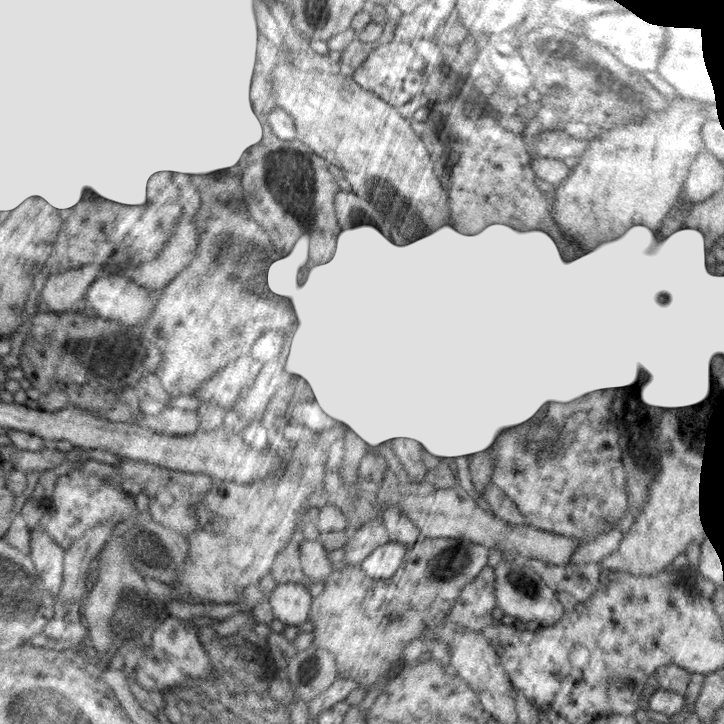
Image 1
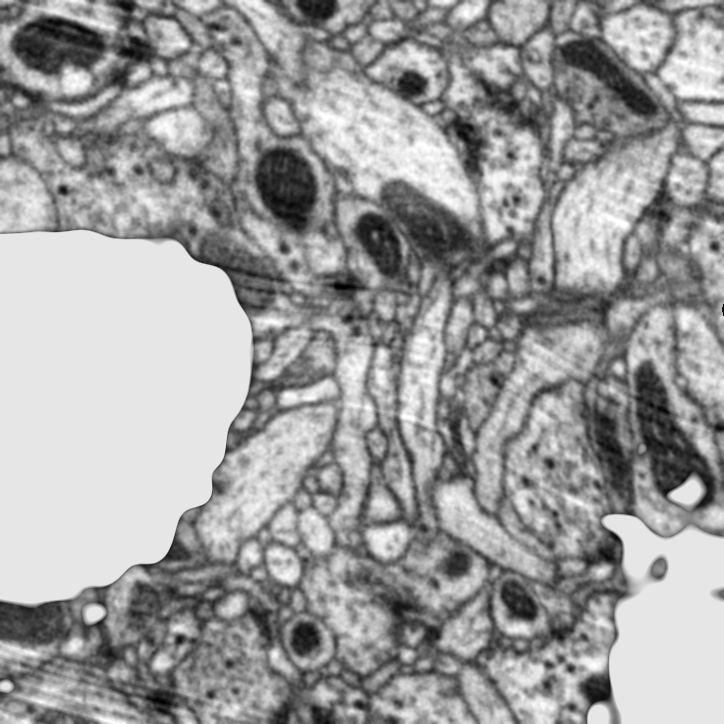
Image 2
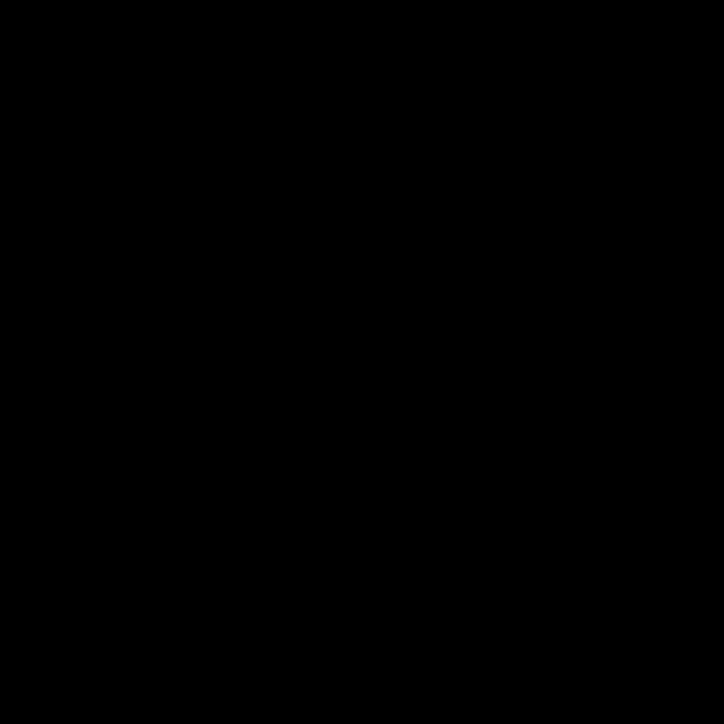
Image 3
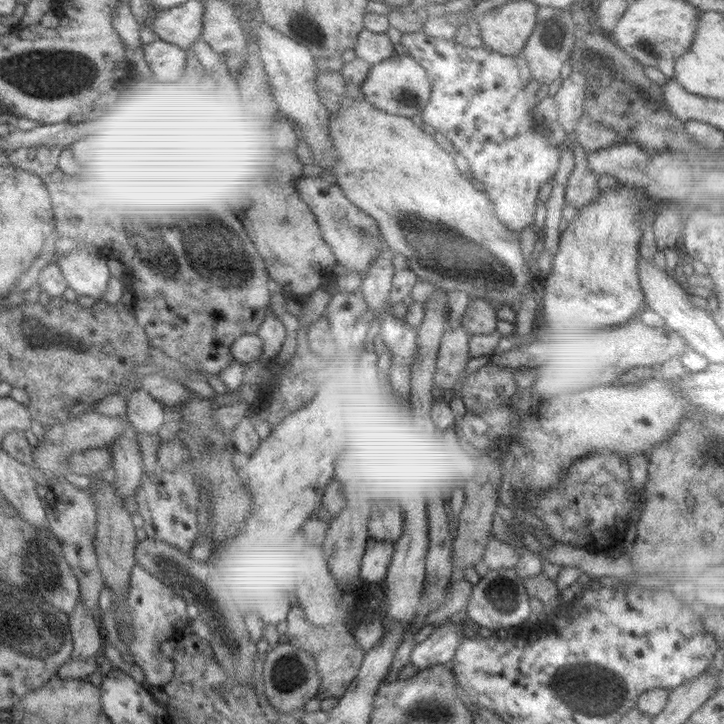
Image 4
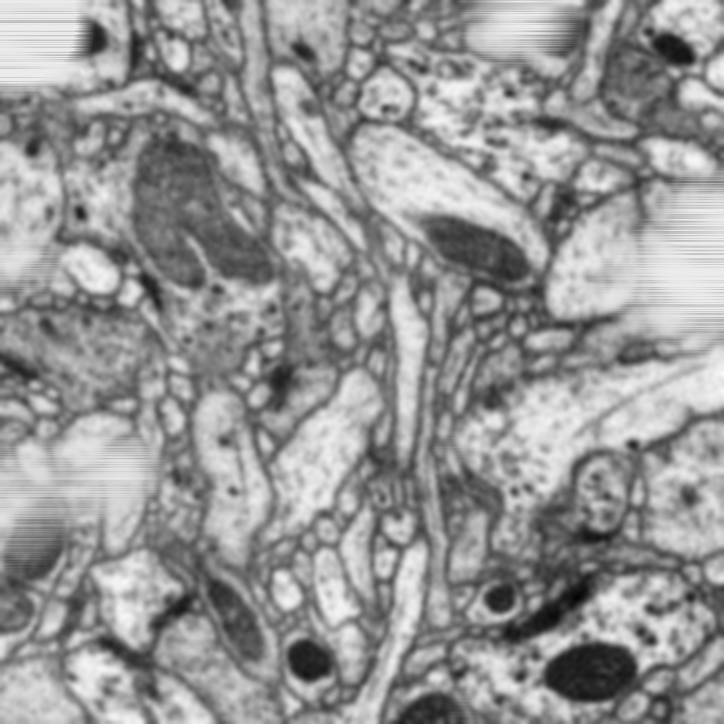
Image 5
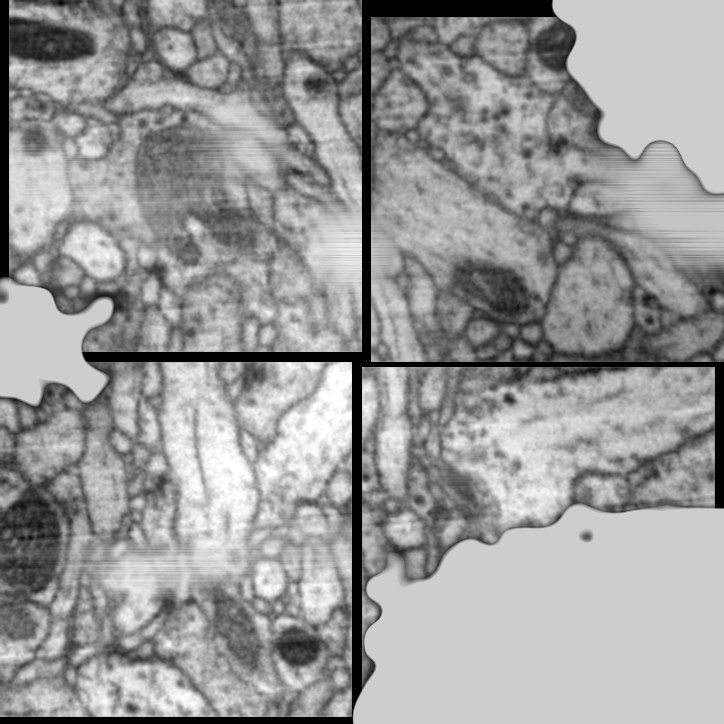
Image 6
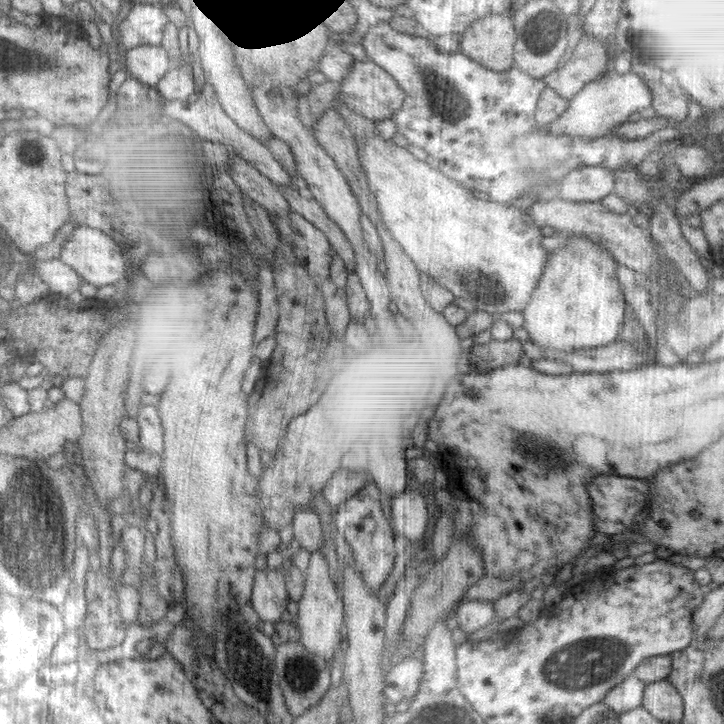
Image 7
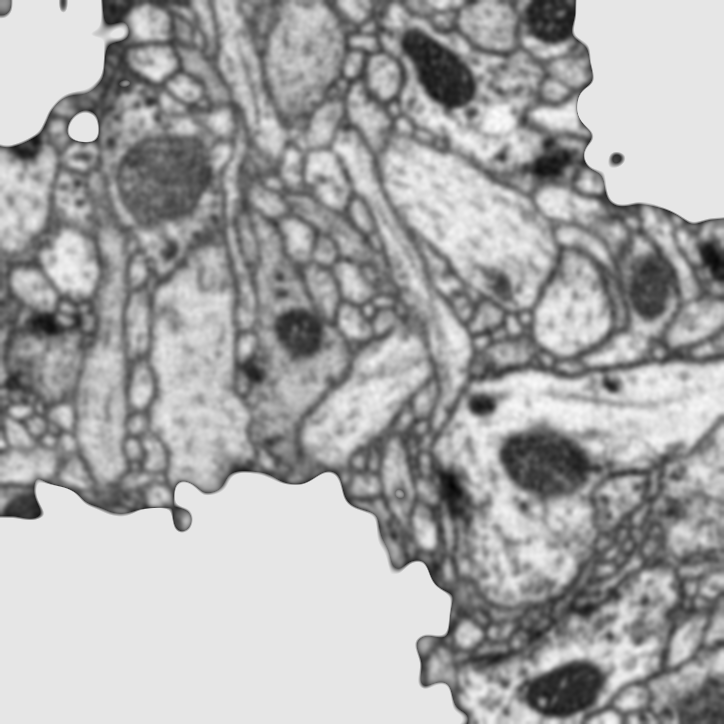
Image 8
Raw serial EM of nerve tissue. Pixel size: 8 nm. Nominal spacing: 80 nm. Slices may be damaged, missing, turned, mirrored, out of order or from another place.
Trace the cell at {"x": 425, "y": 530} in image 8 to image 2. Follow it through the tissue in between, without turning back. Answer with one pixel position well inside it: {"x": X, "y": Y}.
{"x": 381, "y": 505}

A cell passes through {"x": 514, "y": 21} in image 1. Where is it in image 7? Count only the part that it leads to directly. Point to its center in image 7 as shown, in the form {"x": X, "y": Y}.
{"x": 490, "y": 40}

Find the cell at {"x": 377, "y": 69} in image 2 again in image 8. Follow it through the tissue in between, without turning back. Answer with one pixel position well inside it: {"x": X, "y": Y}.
{"x": 383, "y": 77}

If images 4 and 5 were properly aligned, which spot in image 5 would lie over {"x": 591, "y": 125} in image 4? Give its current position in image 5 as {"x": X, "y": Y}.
{"x": 605, "y": 119}

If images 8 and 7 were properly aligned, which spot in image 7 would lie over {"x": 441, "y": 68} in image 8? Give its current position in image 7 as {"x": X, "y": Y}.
{"x": 441, "y": 92}

